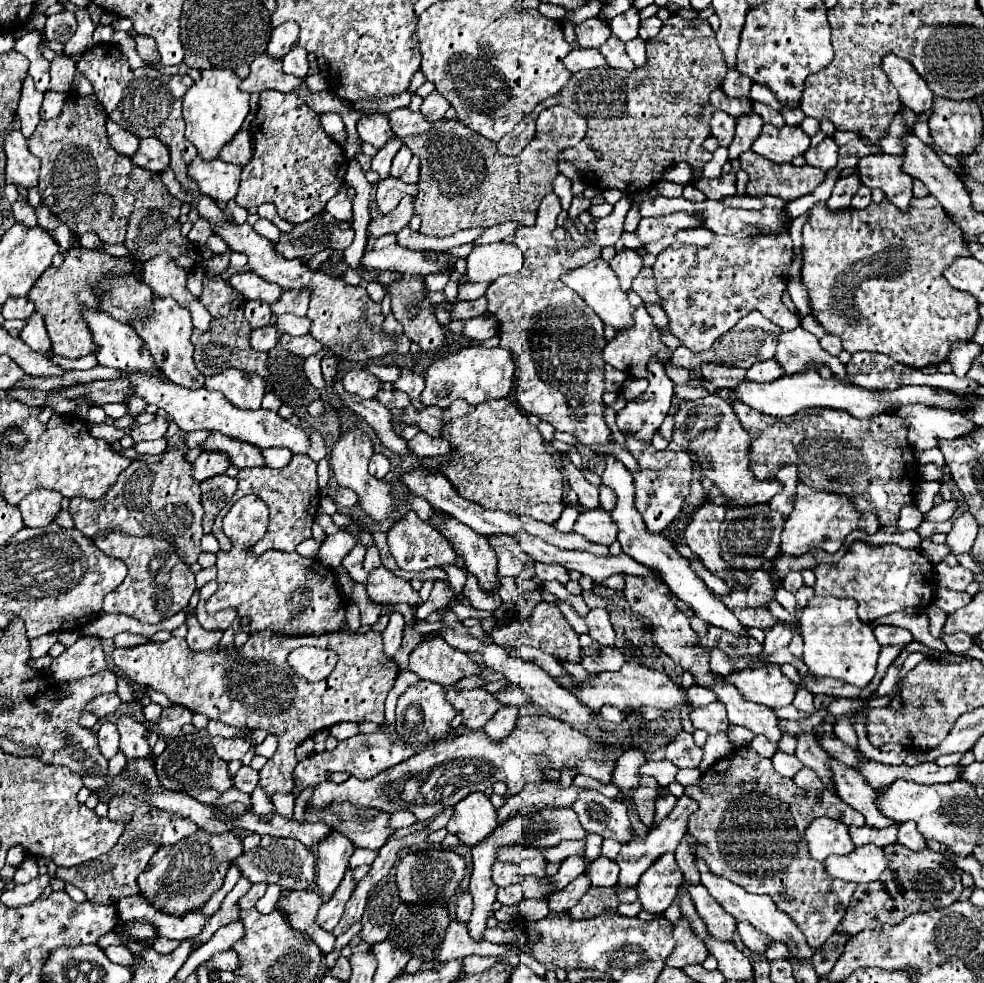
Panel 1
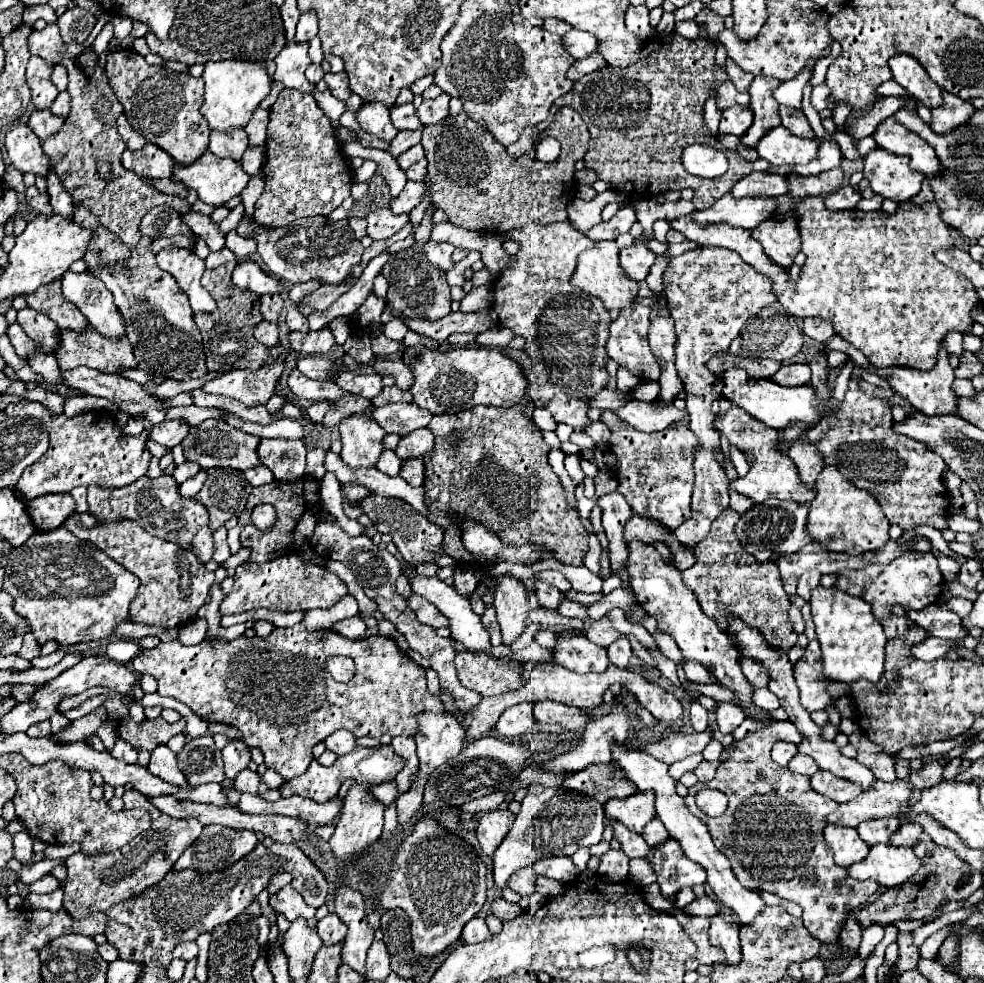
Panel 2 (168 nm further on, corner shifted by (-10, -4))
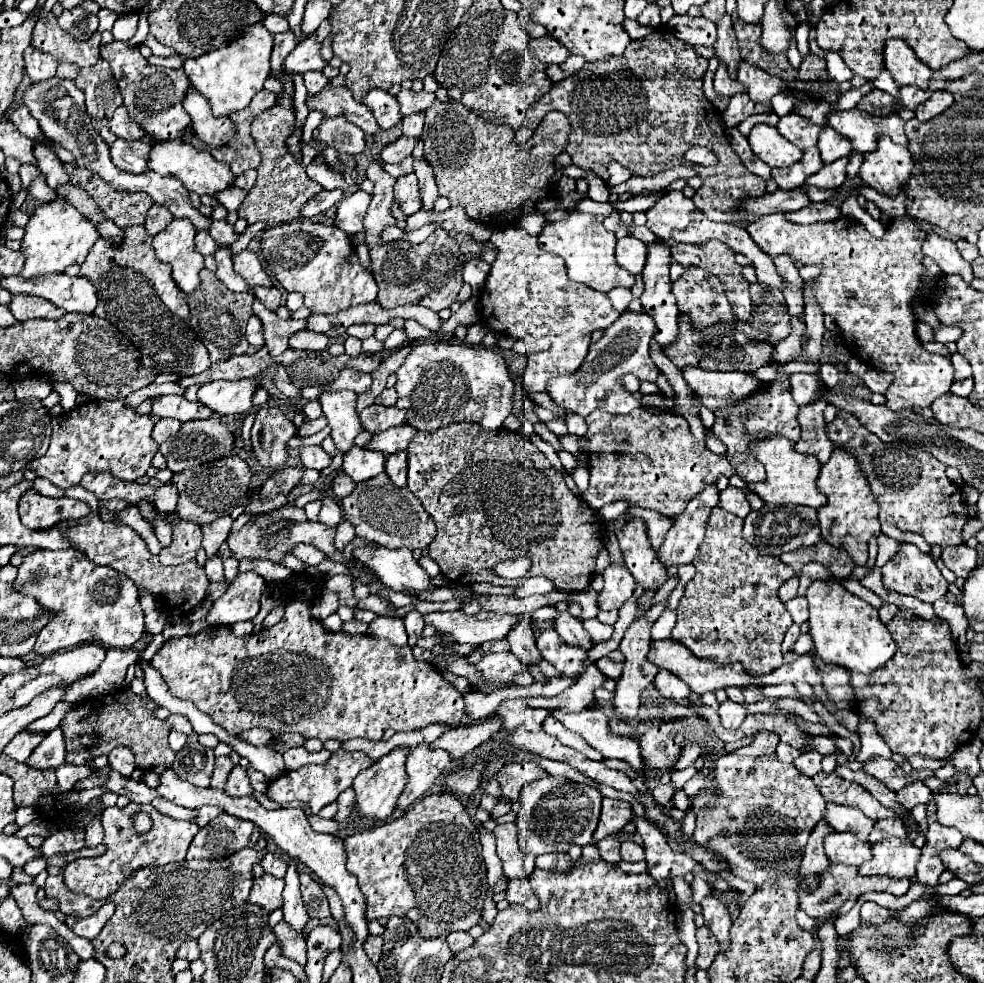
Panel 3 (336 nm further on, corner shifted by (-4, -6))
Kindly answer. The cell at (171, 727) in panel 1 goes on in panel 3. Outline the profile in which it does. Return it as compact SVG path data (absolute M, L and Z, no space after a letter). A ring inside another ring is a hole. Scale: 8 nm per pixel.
M114 690L98 698L88 698L66 712L60 726L66 744L66 764L88 766L96 756L106 756L114 746L128 746L136 754L136 764L140 768L170 766L176 752L168 746L168 724L154 716L154 702L136 700L130 690Z

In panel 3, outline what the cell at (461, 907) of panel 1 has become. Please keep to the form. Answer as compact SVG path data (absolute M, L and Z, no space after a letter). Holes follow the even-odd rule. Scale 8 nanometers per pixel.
M450 932L448 934L448 946L450 946L452 954L458 954L464 948L470 948L472 944L474 944L474 938L468 932Z

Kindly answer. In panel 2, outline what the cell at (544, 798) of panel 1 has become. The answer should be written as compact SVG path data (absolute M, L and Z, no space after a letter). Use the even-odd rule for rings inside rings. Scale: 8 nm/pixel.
M592 764L584 772L576 772L574 776L562 782L564 788L580 790L590 798L596 798L600 804L608 802L616 796L630 796L636 792L636 786L630 780L622 780L618 772L614 772L608 764Z

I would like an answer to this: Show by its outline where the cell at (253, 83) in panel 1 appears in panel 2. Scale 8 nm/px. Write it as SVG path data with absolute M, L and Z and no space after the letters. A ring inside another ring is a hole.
M286 44L284 50L274 58L276 72L272 76L272 82L282 84L284 88L294 88L304 94L314 94L316 86L310 84L304 76L306 66L310 64L308 58L308 44Z

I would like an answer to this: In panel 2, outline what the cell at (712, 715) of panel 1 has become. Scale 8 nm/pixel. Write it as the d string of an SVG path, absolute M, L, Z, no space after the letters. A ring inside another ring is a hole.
M722 702L722 704L718 704L716 724L718 724L718 730L722 734L734 732L744 722L744 718L746 718L746 714L738 706L734 706L734 702Z

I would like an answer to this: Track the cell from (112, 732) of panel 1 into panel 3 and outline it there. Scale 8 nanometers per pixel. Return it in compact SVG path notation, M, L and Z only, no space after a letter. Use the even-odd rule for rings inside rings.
M116 746L110 754L108 754L108 760L110 760L110 768L114 768L116 772L120 772L122 776L130 776L136 768L136 762L134 762L134 754L130 748L126 746Z

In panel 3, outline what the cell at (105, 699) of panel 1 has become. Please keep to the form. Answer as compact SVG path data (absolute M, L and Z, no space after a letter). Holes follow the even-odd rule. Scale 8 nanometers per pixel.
M56 728L32 750L26 764L38 770L46 770L46 768L58 768L60 764L64 764L64 758L66 758L66 748L62 730Z

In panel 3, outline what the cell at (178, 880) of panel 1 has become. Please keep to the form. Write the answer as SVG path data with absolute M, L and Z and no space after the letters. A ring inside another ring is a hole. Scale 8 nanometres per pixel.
M220 814L210 824L200 828L194 836L186 860L202 858L226 858L248 846L250 834L254 830L252 822L234 818L230 814Z

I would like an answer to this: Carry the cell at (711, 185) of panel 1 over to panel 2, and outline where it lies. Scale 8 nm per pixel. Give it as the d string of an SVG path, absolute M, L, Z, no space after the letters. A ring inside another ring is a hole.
M752 172L746 178L740 178L738 186L730 190L734 198L774 198L780 194L786 194L788 186L784 176L776 174L762 174L762 172Z

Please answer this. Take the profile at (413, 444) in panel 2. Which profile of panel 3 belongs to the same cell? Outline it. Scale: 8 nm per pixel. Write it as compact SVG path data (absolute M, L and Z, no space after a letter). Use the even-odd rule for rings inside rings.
M408 424L394 426L394 428L388 428L386 432L374 434L366 448L378 450L378 452L382 452L382 454L388 456L388 454L394 454L398 450L406 450L414 434L416 434L416 428L410 428Z

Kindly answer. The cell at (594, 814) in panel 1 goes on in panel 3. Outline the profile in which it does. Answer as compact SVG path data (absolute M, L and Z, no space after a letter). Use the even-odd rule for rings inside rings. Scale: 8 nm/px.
M622 842L622 860L624 862L640 862L640 860L646 860L644 858L644 848L634 844L634 842Z

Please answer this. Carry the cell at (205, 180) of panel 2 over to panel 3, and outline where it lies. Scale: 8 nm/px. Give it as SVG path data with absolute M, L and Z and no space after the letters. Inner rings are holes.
M152 140L148 168L162 174L162 176L176 176L178 180L182 180L182 184L190 192L198 192L200 196L202 194L214 196L216 192L222 192L234 184L234 176L232 176L230 166L226 162L218 162L212 158L212 154L200 152L200 150L196 150L190 144L184 144L180 140L174 140L170 144L162 144L162 140Z

